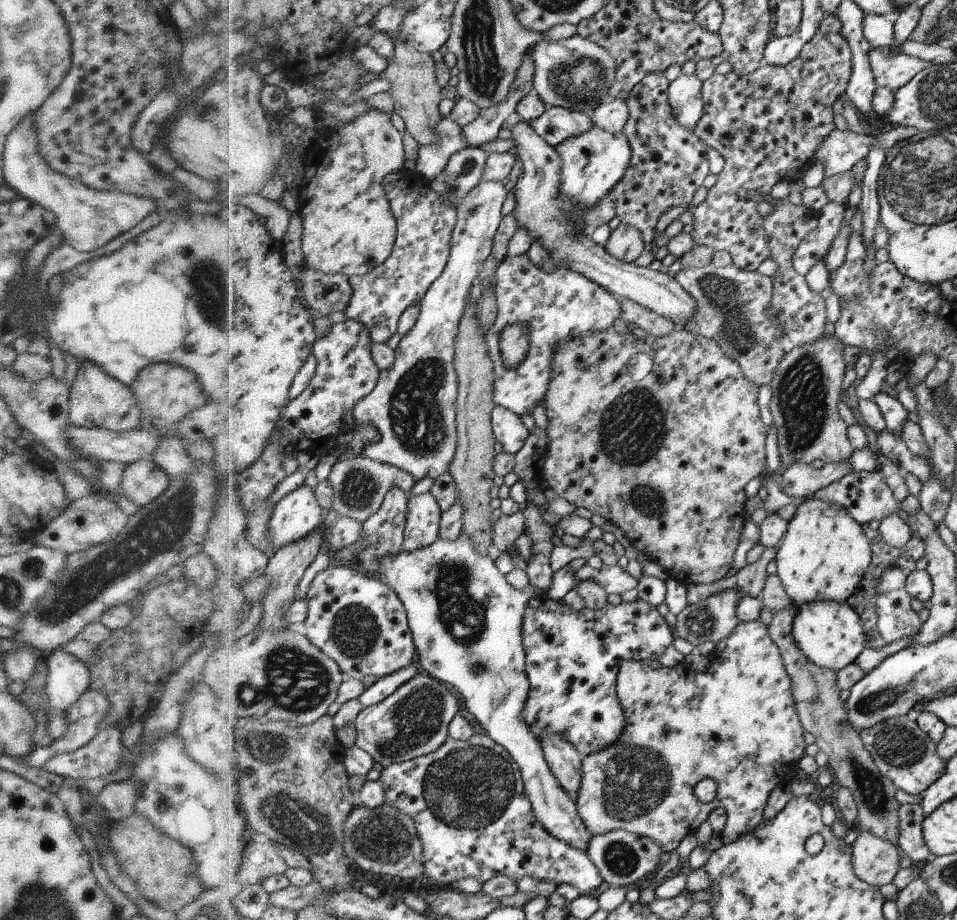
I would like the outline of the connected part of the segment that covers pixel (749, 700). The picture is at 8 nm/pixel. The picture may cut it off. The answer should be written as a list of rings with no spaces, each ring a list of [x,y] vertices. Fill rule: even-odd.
[[[760,620],[743,622],[734,628],[730,637],[724,638],[717,643],[716,649],[710,656],[710,666],[706,672],[694,672],[685,662],[673,668],[650,668],[642,661],[628,660],[624,666],[619,666],[620,672],[620,698],[624,698],[624,715],[626,716],[626,729],[624,738],[614,742],[607,749],[596,751],[582,758],[582,785],[575,802],[578,804],[579,818],[583,820],[584,827],[594,835],[604,835],[614,830],[626,830],[627,832],[650,838],[658,847],[663,848],[664,854],[668,855],[675,850],[682,840],[692,835],[708,819],[710,812],[716,808],[724,808],[727,813],[727,824],[721,832],[725,843],[734,841],[741,835],[752,832],[763,820],[763,815],[768,803],[768,798],[774,788],[779,785],[792,784],[794,768],[798,760],[804,756],[806,740],[802,722],[795,708],[794,696],[791,694],[791,678],[783,666],[782,652],[771,639],[770,632]],[[704,779],[712,779],[718,784],[716,798],[709,804],[702,804],[694,795],[694,787]]]

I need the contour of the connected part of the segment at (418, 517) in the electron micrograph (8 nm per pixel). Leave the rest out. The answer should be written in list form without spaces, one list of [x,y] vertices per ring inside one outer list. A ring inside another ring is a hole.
[[[431,491],[410,498],[404,550],[415,552],[433,546],[441,540],[444,513],[439,500]]]

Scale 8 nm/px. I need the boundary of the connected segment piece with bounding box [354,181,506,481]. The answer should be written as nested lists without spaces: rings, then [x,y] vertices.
[[[482,181],[472,190],[472,193],[460,204],[458,208],[459,212],[459,222],[456,230],[453,233],[451,256],[449,259],[449,264],[447,265],[446,271],[440,276],[439,280],[434,282],[432,289],[428,292],[428,295],[423,299],[421,303],[421,316],[418,324],[413,329],[413,332],[408,336],[403,338],[402,344],[397,351],[397,362],[394,368],[388,371],[382,371],[381,380],[379,386],[368,396],[361,401],[354,411],[354,418],[356,419],[356,424],[374,424],[379,430],[380,436],[374,440],[372,444],[367,444],[363,454],[366,457],[371,457],[376,461],[381,461],[384,463],[389,463],[390,465],[402,468],[403,470],[409,471],[415,476],[417,481],[424,480],[426,477],[432,477],[434,479],[444,475],[451,471],[451,465],[455,462],[455,457],[457,456],[457,451],[459,450],[459,410],[458,401],[460,395],[460,382],[459,382],[459,372],[456,367],[457,358],[457,341],[459,340],[459,335],[461,332],[461,325],[463,324],[463,317],[467,312],[467,307],[469,306],[470,290],[472,290],[472,282],[474,278],[478,276],[480,272],[480,266],[482,262],[490,256],[490,248],[492,248],[492,238],[498,230],[498,224],[502,220],[502,204],[506,200],[506,188],[502,181]]]

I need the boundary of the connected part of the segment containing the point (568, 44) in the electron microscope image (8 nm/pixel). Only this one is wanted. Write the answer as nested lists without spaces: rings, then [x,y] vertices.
[[[579,35],[555,42],[546,38],[532,46],[526,57],[528,55],[535,63],[534,91],[547,108],[564,107],[591,118],[610,94],[617,76],[614,56],[598,43]]]

